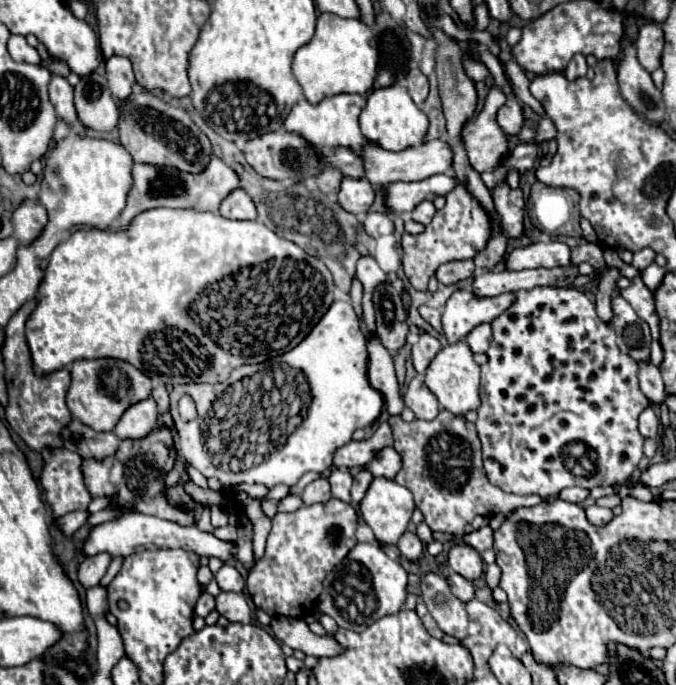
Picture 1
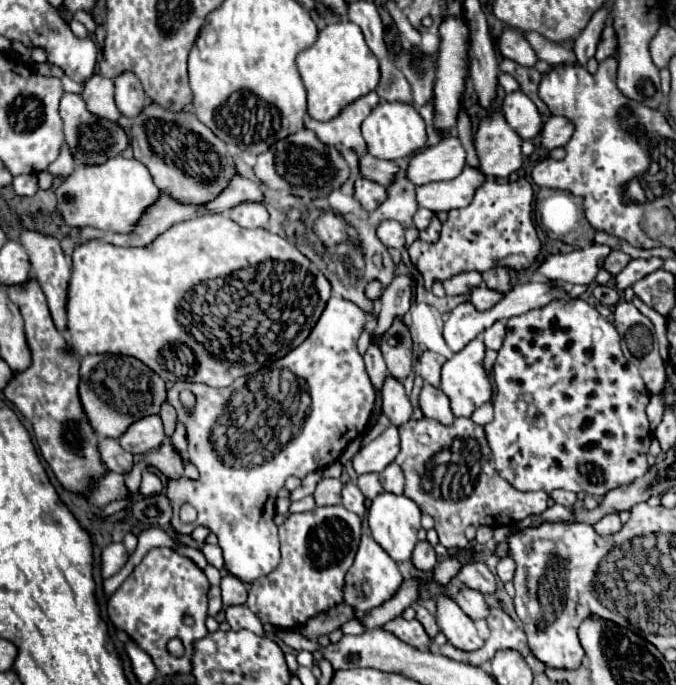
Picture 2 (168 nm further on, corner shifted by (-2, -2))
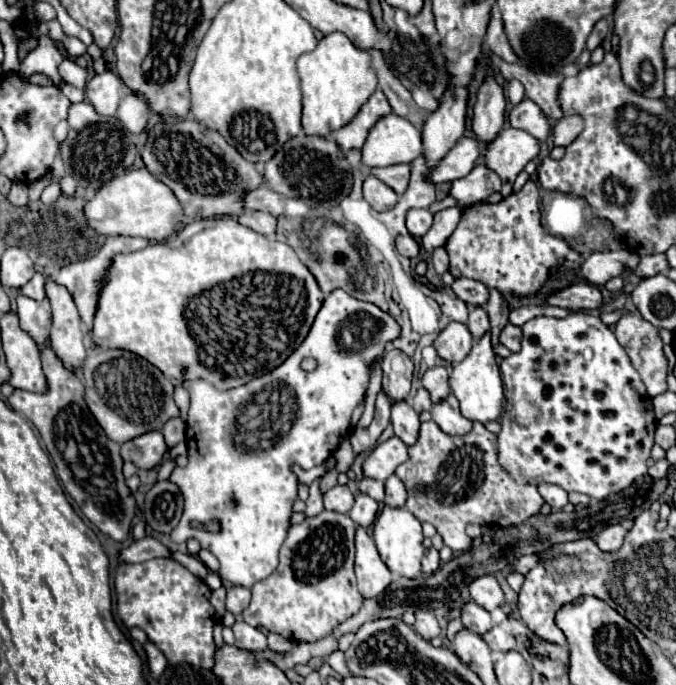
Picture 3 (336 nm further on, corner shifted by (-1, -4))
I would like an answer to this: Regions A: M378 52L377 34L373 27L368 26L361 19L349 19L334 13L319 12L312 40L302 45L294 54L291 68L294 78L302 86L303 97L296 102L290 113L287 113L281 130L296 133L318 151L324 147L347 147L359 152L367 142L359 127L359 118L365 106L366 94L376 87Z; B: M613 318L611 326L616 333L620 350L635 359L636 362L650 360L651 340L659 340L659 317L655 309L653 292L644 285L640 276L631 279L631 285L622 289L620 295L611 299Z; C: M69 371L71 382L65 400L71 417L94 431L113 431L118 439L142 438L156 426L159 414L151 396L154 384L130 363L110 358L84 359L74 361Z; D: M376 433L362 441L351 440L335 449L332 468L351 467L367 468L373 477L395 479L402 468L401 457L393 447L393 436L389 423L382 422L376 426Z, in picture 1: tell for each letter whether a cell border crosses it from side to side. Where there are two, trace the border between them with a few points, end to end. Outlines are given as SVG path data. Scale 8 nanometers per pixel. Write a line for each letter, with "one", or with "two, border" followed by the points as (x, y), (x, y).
A: two, border (303, 95), (313, 103), (319, 101), (324, 96), (342, 92), (357, 93), (365, 96)
B: two, border (620, 294), (648, 326), (652, 338)
C: two, border (150, 396), (148, 395), (134, 402), (118, 418), (113, 430)
D: two, border (392, 446), (383, 446), (367, 463), (366, 467)

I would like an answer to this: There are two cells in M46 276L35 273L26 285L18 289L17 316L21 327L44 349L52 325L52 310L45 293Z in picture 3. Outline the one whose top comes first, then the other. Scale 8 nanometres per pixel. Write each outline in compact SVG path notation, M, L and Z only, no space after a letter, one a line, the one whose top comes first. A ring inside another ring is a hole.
M37 272L26 285L23 285L22 288L18 289L18 294L23 295L24 297L30 297L34 301L42 301L46 298L44 288L45 281L46 276Z
M17 296L17 316L21 327L33 337L40 350L44 349L52 325L49 300L34 301L30 297Z

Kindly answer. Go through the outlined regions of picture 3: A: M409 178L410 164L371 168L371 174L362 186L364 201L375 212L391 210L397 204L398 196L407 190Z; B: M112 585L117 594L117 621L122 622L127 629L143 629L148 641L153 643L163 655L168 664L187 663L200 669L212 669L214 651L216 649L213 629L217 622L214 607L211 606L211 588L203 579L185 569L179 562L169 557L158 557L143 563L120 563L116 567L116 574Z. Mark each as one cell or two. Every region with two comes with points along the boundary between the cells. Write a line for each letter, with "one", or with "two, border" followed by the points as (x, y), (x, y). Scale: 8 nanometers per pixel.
A: two, border (370, 175), (376, 176), (398, 195)
B: one

